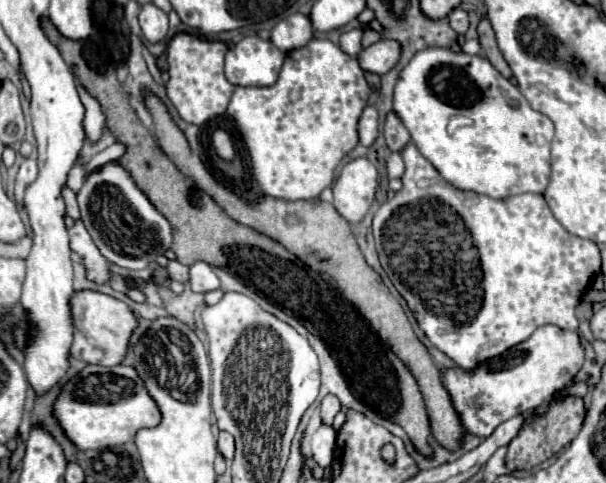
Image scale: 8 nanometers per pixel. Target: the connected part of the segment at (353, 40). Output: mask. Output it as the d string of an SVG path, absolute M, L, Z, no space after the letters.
M365 26L355 28L355 30L351 30L351 32L343 32L343 34L341 34L341 40L339 40L341 50L347 52L349 56L357 56L359 50L361 50L361 36L363 36L363 30L365 30Z

